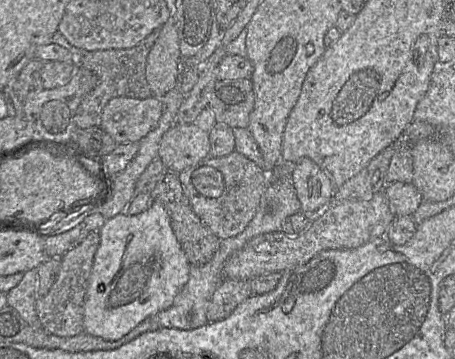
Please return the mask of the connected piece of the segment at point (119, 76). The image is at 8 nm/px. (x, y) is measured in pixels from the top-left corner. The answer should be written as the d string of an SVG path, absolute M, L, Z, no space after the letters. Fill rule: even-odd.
M155 29L139 44L129 49L81 50L81 54L75 58L75 64L92 71L97 77L97 84L82 98L76 110L74 122L78 130L99 128L102 111L112 98L125 96L146 99L152 96L145 76L145 67L147 56L160 29Z

